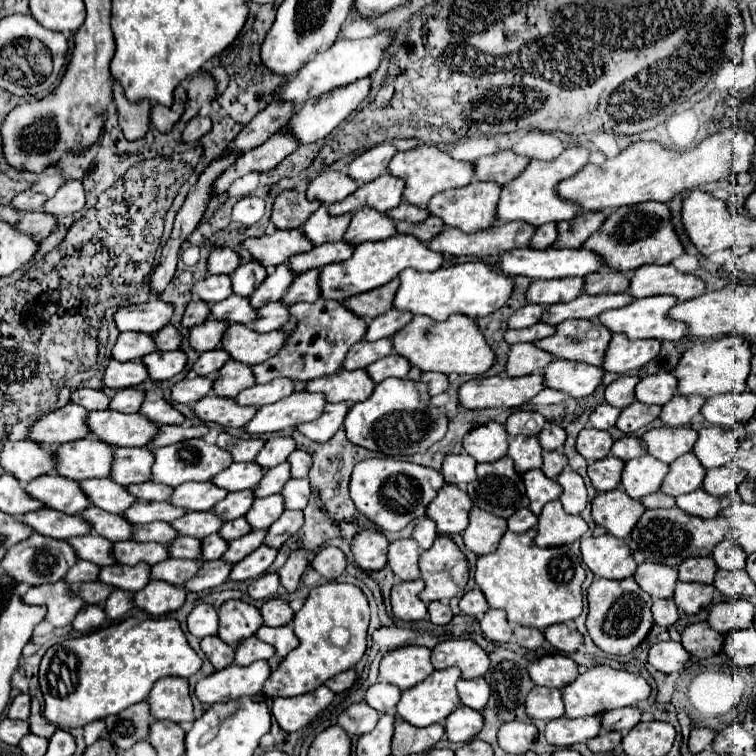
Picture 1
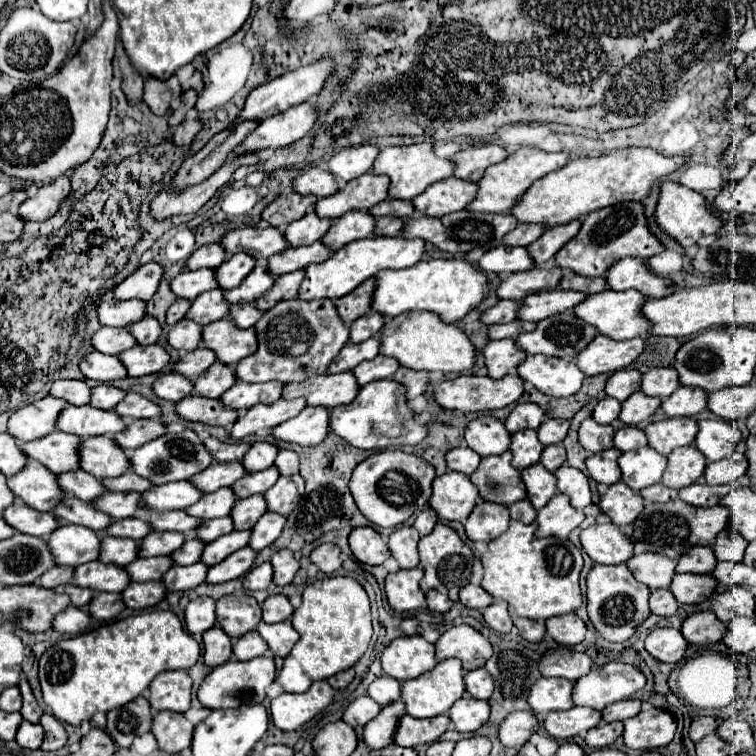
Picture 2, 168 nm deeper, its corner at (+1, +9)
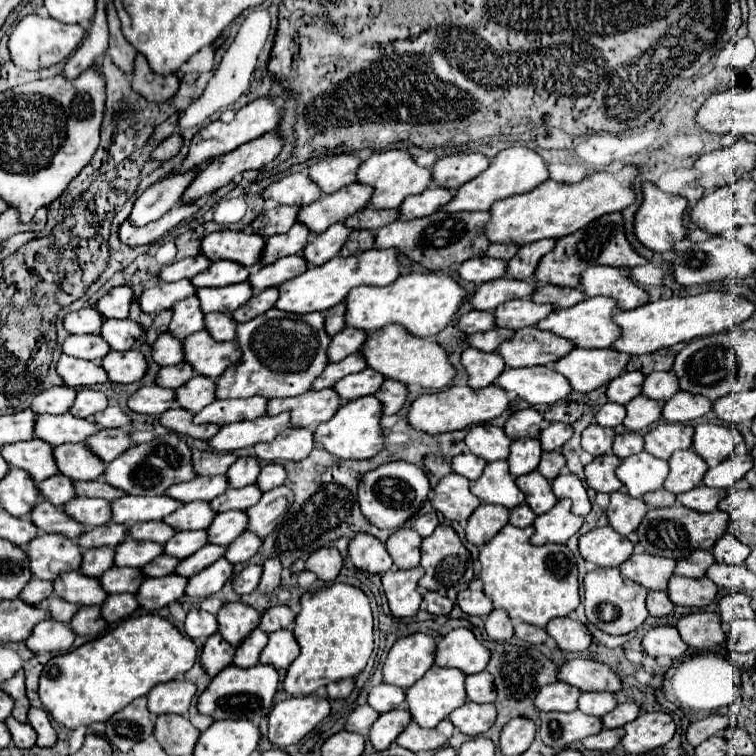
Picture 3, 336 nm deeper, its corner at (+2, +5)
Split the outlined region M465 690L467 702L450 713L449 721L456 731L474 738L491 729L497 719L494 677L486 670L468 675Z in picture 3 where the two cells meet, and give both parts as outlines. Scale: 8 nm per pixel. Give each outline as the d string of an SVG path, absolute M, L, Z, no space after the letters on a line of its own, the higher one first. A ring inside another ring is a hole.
M487 671L466 676L465 690L467 700L474 703L493 703L497 699L494 677Z
M467 700L464 705L452 711L449 721L456 731L474 738L491 729L497 719L497 710L493 703L474 703Z

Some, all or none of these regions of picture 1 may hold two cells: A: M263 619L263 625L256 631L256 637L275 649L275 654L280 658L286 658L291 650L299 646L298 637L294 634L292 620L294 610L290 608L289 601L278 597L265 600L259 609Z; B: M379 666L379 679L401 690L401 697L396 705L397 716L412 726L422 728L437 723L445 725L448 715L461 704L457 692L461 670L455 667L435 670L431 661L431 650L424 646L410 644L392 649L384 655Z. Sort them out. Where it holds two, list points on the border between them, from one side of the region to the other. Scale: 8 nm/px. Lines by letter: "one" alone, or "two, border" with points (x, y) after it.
A: two, border (263, 625), (273, 627), (286, 624), (291, 625)
B: two, border (434, 671), (422, 681), (401, 691)

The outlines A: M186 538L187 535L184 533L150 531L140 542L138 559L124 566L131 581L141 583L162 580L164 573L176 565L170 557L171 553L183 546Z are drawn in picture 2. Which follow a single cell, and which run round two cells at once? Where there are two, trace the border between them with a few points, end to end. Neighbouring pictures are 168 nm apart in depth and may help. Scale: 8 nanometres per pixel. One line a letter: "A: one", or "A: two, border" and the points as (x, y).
A: two, border (169, 556), (167, 554), (158, 554), (139, 557)

